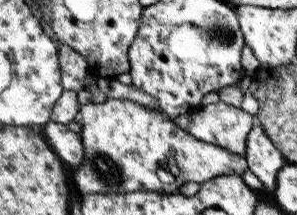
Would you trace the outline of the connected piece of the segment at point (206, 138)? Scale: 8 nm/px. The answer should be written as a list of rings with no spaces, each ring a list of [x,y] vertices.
[[[219,101],[191,111],[186,130],[199,141],[218,145],[244,157],[246,137],[255,121],[256,116]]]

